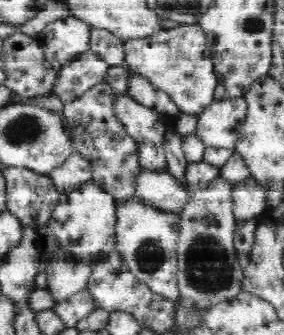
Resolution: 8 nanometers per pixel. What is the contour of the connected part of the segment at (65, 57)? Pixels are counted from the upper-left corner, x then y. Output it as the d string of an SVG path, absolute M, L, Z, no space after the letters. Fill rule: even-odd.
M70 17L48 23L37 35L47 67L54 73L91 51L93 26L79 18Z

